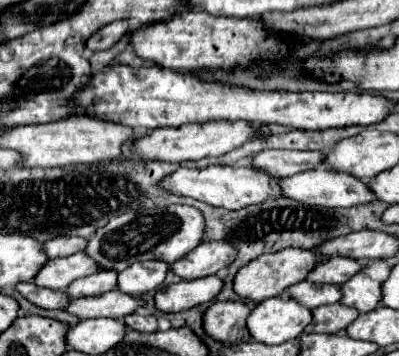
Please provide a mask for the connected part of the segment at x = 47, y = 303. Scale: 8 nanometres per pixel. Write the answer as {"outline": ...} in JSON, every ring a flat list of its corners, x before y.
{"outline":[[26,281,26,283,18,283,16,291,22,293,28,301,32,301,38,307,44,309,64,309,64,303,68,303,68,295,62,291,52,291,46,287,36,285,34,281]]}

